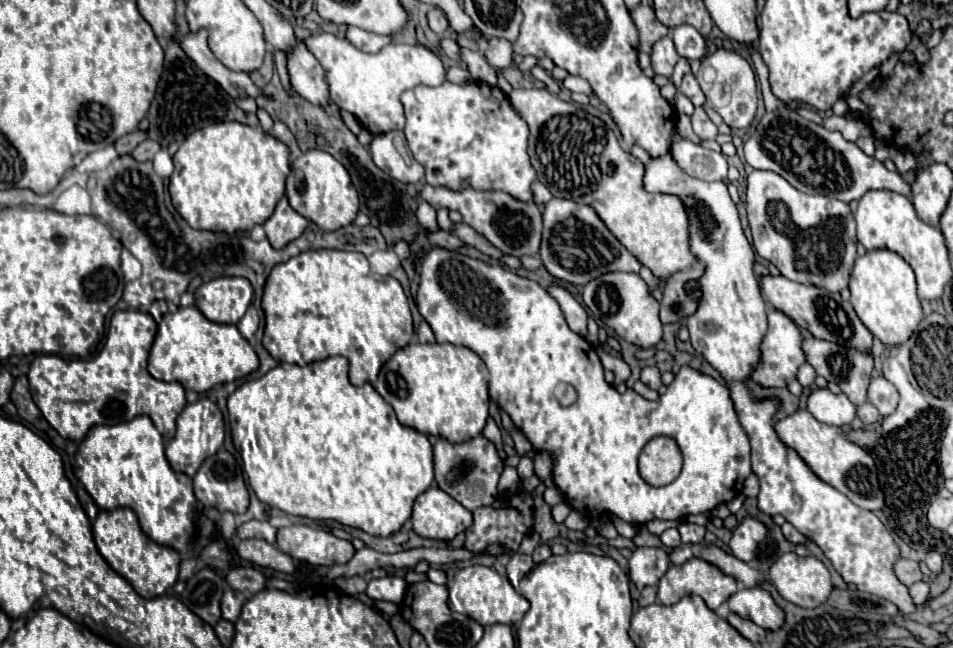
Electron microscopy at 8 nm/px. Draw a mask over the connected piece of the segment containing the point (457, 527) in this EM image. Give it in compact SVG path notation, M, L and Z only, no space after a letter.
M438 486L422 492L412 510L412 528L422 538L452 540L472 524L472 512Z

